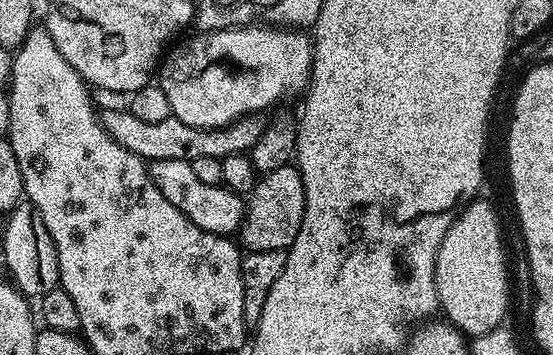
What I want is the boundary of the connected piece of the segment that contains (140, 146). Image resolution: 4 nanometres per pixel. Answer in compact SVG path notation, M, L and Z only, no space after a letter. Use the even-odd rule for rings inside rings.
M128 108L121 110L104 110L99 114L101 122L105 125L111 137L127 152L135 152L135 156L145 159L146 163L158 162L159 160L183 160L194 162L200 158L226 158L232 154L245 154L252 150L253 146L263 136L267 125L264 113L243 115L243 117L230 123L228 126L191 127L182 120L170 116L167 120L158 120L150 123L148 120L139 120Z

